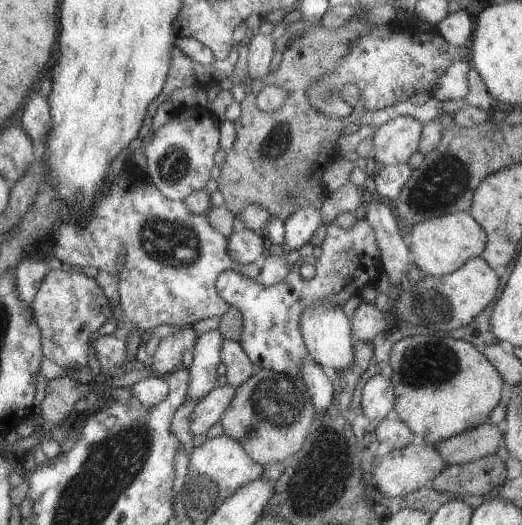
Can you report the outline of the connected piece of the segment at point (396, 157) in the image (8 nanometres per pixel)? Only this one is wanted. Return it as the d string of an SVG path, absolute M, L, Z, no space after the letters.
M398 116L376 128L373 135L375 156L379 167L407 164L408 159L418 151L424 123L413 116Z

